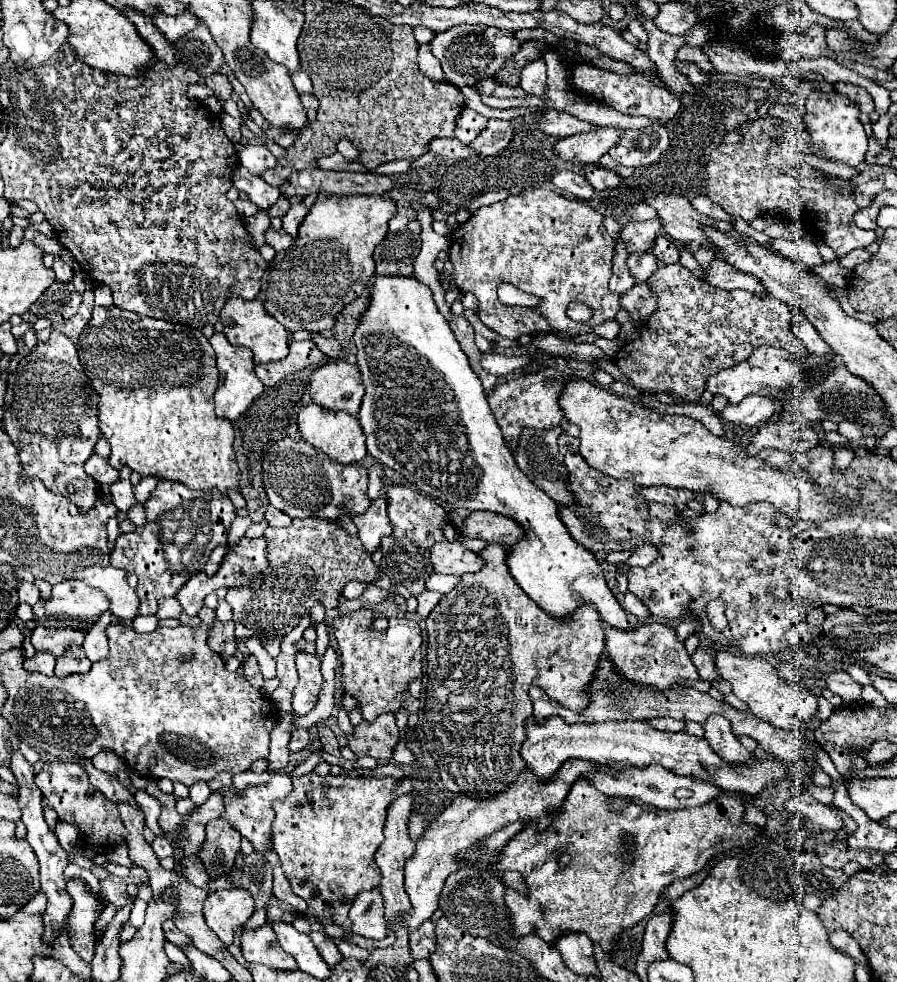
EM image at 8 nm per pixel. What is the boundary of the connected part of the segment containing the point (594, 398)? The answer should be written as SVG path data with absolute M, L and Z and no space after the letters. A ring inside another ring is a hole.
M573 378L563 386L559 394L559 406L565 418L571 424L579 426L581 430L579 454L585 458L585 462L591 468L615 480L635 478L639 486L665 484L673 488L687 488L693 492L711 492L715 498L725 500L731 506L747 506L751 502L769 502L775 508L779 508L783 514L791 516L793 520L831 518L831 504L829 504L831 498L825 494L821 486L815 486L813 480L805 472L789 476L771 466L765 466L757 458L745 458L743 448L739 444L711 434L699 420L693 420L689 416L663 416L655 408L645 408L637 402L611 394L603 390L601 386L595 386L593 382L581 380L581 378Z

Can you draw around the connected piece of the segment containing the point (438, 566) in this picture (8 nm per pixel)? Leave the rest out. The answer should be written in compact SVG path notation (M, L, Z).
M459 540L439 542L431 548L431 564L437 574L457 574L479 572L483 568L483 558L467 550Z

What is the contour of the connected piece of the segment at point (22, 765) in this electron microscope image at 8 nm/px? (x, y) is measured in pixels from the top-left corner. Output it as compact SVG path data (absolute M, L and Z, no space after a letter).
M17 750L11 758L11 772L15 774L17 778L17 784L19 784L19 806L23 806L23 824L27 828L27 842L31 844L33 852L37 854L37 860L39 860L39 866L41 866L41 892L45 894L47 898L47 908L45 908L45 914L43 914L43 926L45 926L45 932L41 936L43 942L53 942L55 938L59 938L59 932L65 928L65 922L69 920L71 916L71 908L73 908L73 898L67 894L65 890L65 876L63 876L63 870L70 863L69 854L59 846L57 842L57 836L55 832L47 826L45 818L43 818L43 806L41 806L41 792L39 788L35 786L33 782L33 766L29 762L25 762L23 754Z

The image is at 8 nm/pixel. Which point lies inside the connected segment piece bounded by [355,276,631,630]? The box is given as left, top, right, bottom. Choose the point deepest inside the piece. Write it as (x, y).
(425, 415)

